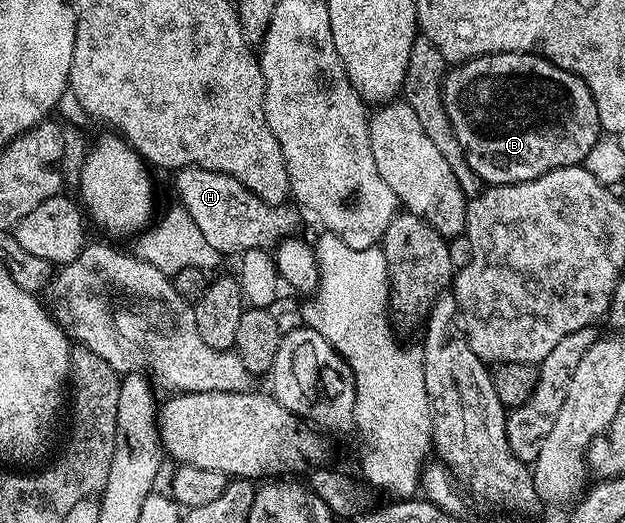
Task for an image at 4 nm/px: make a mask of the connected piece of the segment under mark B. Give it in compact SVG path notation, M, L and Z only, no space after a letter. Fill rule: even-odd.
M490 53L486 57L472 57L468 61L459 62L455 67L449 68L444 74L442 82L444 91L444 110L452 124L454 135L464 149L470 167L480 176L481 182L489 186L513 185L519 181L529 181L548 173L552 169L567 169L569 165L580 165L590 153L596 141L601 136L602 130L598 119L596 104L590 95L588 85L578 75L558 67L548 58L530 53Z

